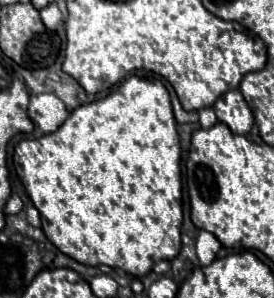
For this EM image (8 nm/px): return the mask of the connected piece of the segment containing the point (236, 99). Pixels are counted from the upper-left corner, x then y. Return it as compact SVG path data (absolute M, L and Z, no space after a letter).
M238 89L224 93L214 103L214 111L216 111L218 121L228 125L230 131L234 131L238 135L246 135L254 125L252 111L248 109L248 105L246 105L246 101Z

